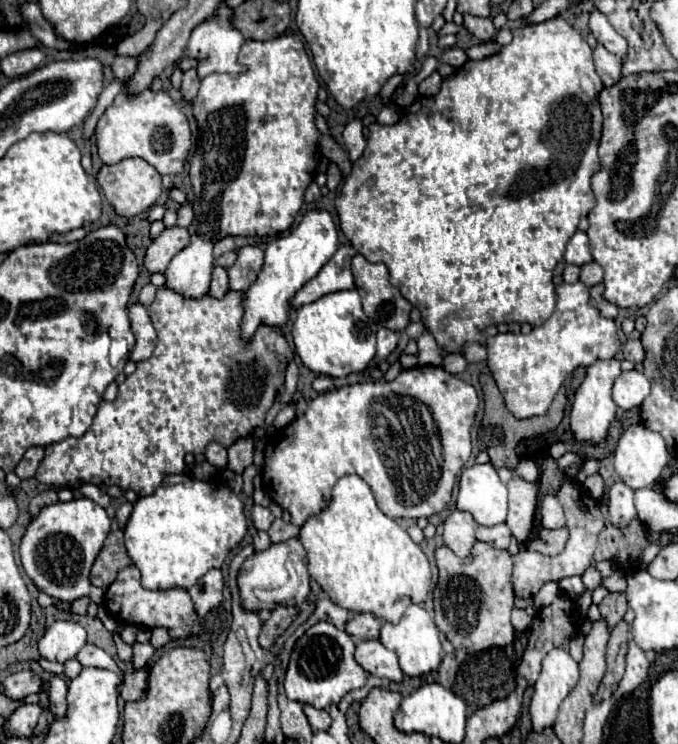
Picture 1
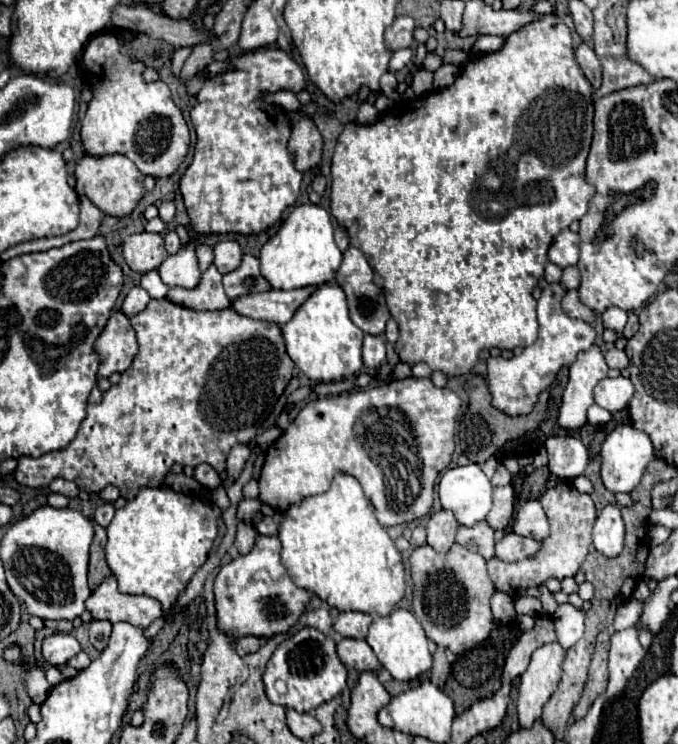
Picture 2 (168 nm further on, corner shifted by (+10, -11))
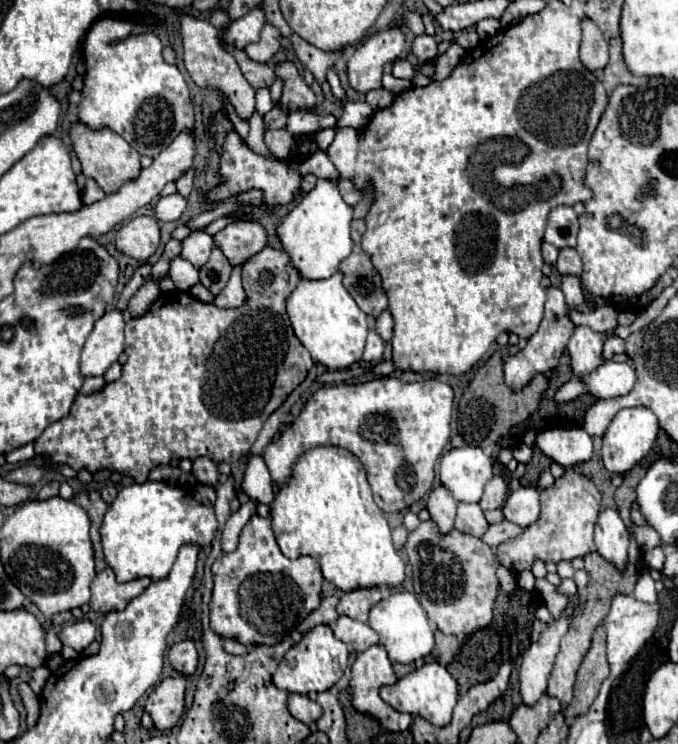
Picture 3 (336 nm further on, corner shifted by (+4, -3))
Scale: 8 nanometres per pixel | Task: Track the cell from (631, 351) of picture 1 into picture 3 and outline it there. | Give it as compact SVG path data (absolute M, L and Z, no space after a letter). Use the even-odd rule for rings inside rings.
M611 335L605 339L605 347L603 347L603 357L611 359L617 353L625 353L625 341L617 335Z

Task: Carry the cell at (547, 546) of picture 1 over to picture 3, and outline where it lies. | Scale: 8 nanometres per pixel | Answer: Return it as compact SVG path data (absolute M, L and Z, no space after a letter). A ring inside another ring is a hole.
M501 521L501 523L497 523L497 525L491 525L481 539L483 539L489 547L495 549L495 547L499 547L501 543L505 543L507 539L515 539L515 535L523 535L523 531L525 531L525 527L519 527L519 525L511 523L511 521Z

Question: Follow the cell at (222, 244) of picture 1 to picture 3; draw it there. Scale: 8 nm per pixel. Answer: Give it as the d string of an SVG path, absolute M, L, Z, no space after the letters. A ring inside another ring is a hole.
M195 231L191 233L187 239L183 239L183 251L181 257L187 259L189 263L193 263L197 269L203 267L211 255L213 249L213 239L207 233Z

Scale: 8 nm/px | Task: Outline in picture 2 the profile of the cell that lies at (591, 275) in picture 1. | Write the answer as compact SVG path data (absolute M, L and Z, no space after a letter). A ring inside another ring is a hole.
M571 265L571 267L565 267L565 269L563 269L563 275L561 275L561 287L563 287L565 291L569 291L569 289L577 289L579 283L581 283L579 269L573 267L573 265Z

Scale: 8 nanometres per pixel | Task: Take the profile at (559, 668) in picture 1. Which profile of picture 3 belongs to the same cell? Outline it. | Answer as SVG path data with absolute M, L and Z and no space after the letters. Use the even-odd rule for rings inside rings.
M567 609L567 613L559 621L551 623L541 633L539 641L533 643L523 653L523 663L519 667L519 681L521 681L523 703L527 703L529 707L531 703L537 703L537 699L547 691L547 679L551 675L555 657L559 653L559 643L567 633L569 615L571 615L571 609Z

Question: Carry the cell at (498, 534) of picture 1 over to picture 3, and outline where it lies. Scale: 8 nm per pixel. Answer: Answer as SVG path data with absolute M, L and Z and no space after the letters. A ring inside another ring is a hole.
M459 503L457 519L455 519L455 529L457 531L469 533L469 535L475 535L475 537L483 537L487 527L489 527L489 523L485 519L485 513L477 503L471 503L471 505Z

